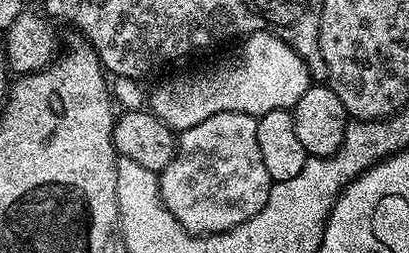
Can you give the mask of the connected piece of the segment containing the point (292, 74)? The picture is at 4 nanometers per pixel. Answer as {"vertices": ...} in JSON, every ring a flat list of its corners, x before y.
{"vertices":[[259,30,243,39,240,58,228,58,217,66,168,78,150,94,150,112,173,132,194,128,218,112,242,112,259,116,275,110,291,110,308,91,310,75,302,56,276,34]]}

